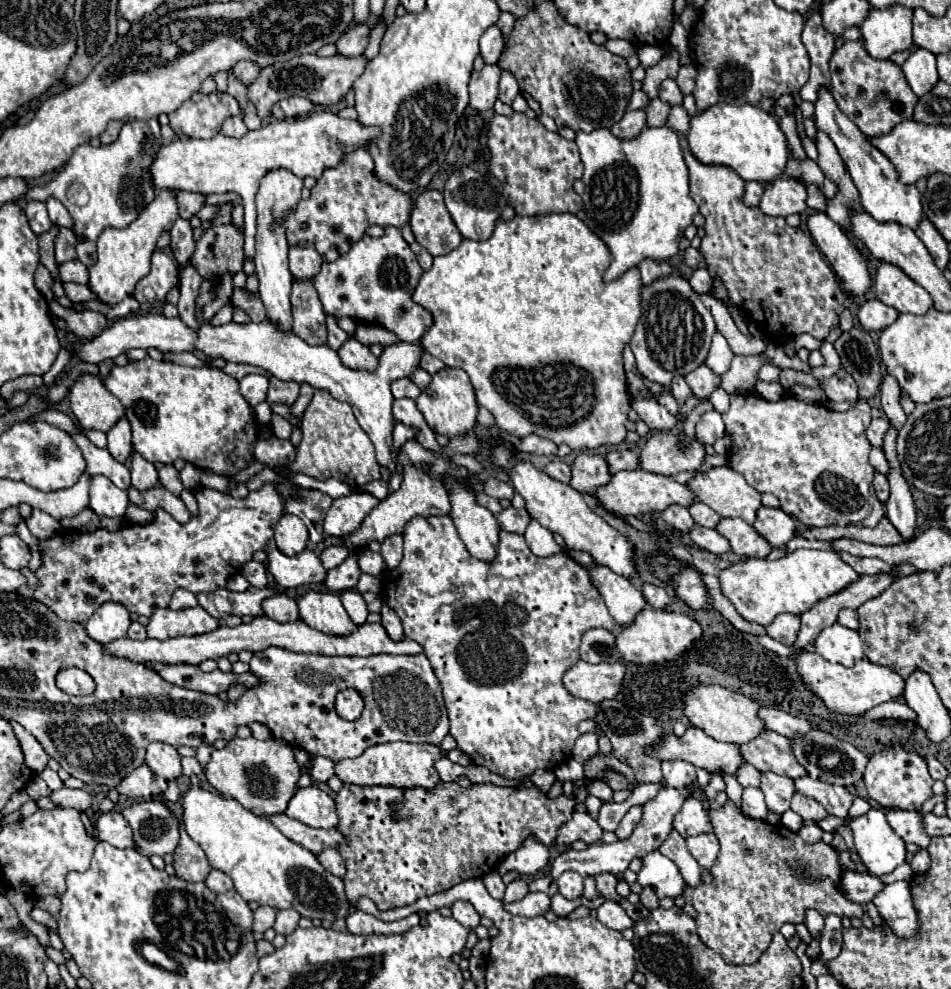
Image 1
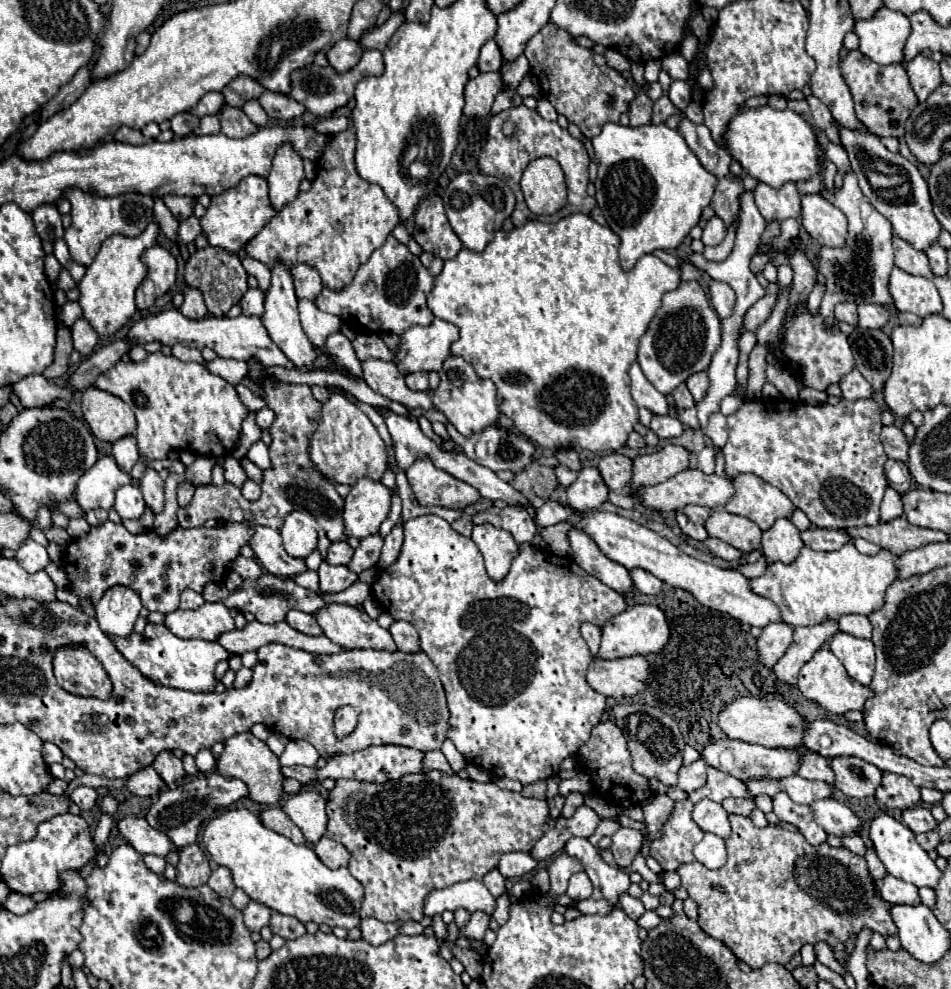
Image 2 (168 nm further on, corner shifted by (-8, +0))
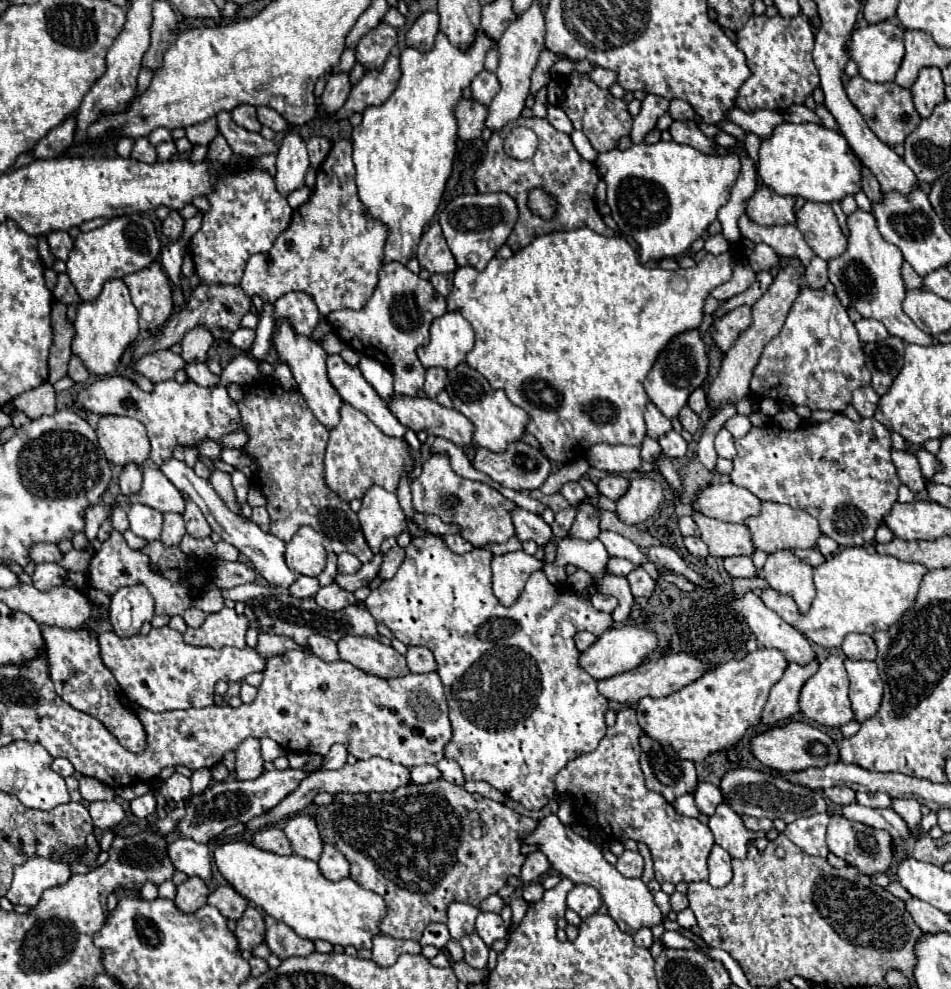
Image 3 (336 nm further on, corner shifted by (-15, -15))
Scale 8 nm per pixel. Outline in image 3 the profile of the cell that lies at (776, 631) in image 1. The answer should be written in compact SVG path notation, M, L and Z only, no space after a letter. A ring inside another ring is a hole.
M757 649L741 661L729 661L705 673L695 683L661 699L645 697L637 703L641 729L663 745L671 745L681 759L701 761L709 753L737 743L763 711L771 687L783 677L787 659L779 649Z

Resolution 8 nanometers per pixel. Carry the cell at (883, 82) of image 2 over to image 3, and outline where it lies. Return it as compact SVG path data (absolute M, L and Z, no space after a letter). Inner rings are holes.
M857 75L847 83L845 91L851 103L859 109L859 113L867 121L869 129L889 147L895 147L897 143L905 143L907 135L921 123L921 115L915 111L911 91L899 87L897 83L871 83L861 75Z

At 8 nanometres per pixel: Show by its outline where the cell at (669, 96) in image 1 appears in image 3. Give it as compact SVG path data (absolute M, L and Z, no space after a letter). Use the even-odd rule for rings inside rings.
M673 99L673 101L671 101L671 107L669 107L669 115L671 115L675 121L689 121L689 119L695 117L695 111L693 111L693 107L691 107L687 101Z

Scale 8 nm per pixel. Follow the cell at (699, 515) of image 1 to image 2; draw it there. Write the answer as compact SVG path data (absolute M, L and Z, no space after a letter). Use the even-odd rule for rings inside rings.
M684 506L682 512L694 522L694 524L704 524L704 520L710 516L710 508L704 508L704 506Z

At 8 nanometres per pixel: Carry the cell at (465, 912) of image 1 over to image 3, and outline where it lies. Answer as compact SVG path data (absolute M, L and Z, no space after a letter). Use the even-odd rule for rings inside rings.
M477 933L463 935L461 937L461 947L465 951L465 963L475 967L475 969L485 969L487 967L487 957L489 957L489 947L479 939Z

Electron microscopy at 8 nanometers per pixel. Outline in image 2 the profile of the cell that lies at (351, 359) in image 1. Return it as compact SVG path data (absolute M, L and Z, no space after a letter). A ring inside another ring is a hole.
M366 360L362 362L364 382L384 398L406 406L408 410L430 410L434 408L430 392L414 392L406 386L404 374L392 362L382 360Z

